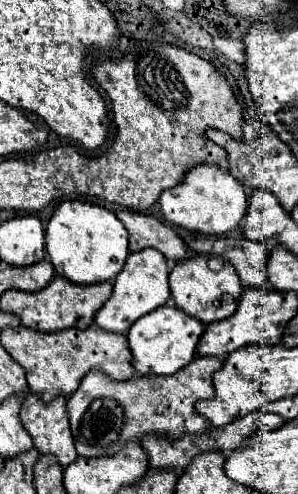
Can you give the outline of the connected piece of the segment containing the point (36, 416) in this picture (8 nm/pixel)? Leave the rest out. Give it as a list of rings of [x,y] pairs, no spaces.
[[[28,394],[20,408],[20,420],[40,454],[54,454],[62,468],[78,458],[68,424],[66,398],[44,404],[36,394]]]

